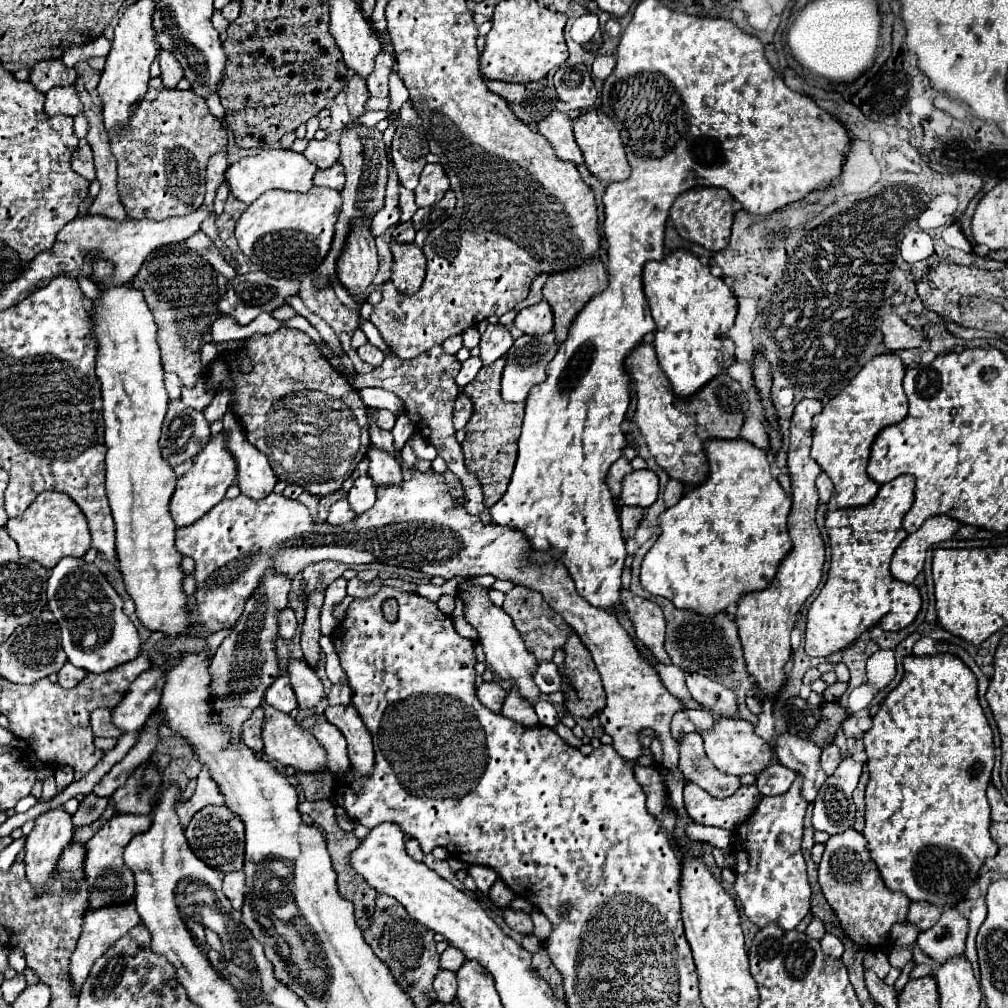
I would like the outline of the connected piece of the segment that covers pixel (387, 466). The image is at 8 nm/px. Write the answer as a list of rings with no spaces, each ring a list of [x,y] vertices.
[[[373,444],[367,450],[369,458],[369,476],[375,484],[401,484],[401,466],[397,460],[385,452],[375,448]]]

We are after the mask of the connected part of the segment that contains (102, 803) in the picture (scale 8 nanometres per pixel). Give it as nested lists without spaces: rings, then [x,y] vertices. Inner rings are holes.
[[[87,794],[85,800],[81,802],[77,814],[73,816],[75,828],[81,828],[81,826],[85,826],[85,824],[95,822],[95,820],[103,814],[103,810],[107,808],[107,804],[109,804],[107,798],[97,798],[97,796],[93,796],[93,794]]]

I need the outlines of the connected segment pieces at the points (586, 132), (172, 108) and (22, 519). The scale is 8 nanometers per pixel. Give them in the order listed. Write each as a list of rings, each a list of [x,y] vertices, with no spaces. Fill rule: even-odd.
[[[589,110],[589,112],[581,114],[575,120],[575,140],[583,152],[585,166],[601,184],[611,184],[611,182],[629,178],[631,168],[625,158],[625,148],[623,148],[619,130],[609,116],[605,116],[603,112],[597,112],[597,110]]]
[[[151,78],[145,98],[137,104],[135,114],[129,118],[119,134],[111,134],[111,152],[119,164],[119,198],[129,218],[165,220],[169,216],[185,216],[197,210],[205,196],[205,164],[213,152],[227,146],[227,130],[217,120],[203,98],[191,90],[165,88],[161,78]]]
[[[41,492],[35,502],[17,518],[11,518],[5,526],[11,538],[17,542],[23,558],[31,558],[45,568],[55,568],[65,556],[81,558],[91,548],[91,534],[87,518],[81,508],[63,492]]]

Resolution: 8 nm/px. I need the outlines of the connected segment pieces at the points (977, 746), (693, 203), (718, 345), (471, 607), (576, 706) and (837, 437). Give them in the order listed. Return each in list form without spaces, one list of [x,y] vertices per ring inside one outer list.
[[[937,654],[937,656],[923,656],[923,658],[907,656],[903,660],[903,666],[905,666],[905,674],[903,674],[901,684],[893,692],[889,692],[889,696],[881,704],[879,712],[873,716],[873,728],[869,732],[865,732],[867,768],[869,768],[871,778],[869,778],[867,792],[865,792],[867,810],[865,810],[863,836],[867,840],[871,860],[877,864],[881,878],[889,890],[903,892],[911,902],[919,900],[919,902],[929,902],[929,904],[941,906],[941,908],[953,908],[959,900],[963,900],[967,896],[969,888],[977,882],[979,868],[983,866],[983,862],[997,854],[997,844],[989,836],[991,818],[989,818],[989,802],[985,798],[985,790],[989,786],[991,770],[995,764],[993,730],[991,730],[991,726],[985,718],[985,712],[977,700],[977,678],[959,658],[955,658],[951,654]]]
[[[695,186],[677,196],[671,206],[671,222],[681,238],[701,244],[707,250],[723,250],[729,244],[733,224],[733,198],[725,188]]]
[[[675,250],[667,254],[661,262],[647,262],[643,270],[643,288],[651,306],[653,320],[657,324],[657,332],[653,338],[653,348],[657,360],[671,380],[675,396],[689,398],[697,390],[701,390],[709,380],[723,374],[733,362],[733,340],[729,338],[729,328],[737,316],[737,298],[731,288],[723,282],[723,278],[715,278],[709,272],[709,266],[703,266],[691,252]]]
[[[465,580],[465,582],[457,588],[457,598],[463,600],[463,614],[465,614],[465,620],[479,632],[479,642],[483,644],[485,658],[487,658],[487,664],[491,666],[491,670],[497,672],[505,682],[517,684],[519,694],[521,694],[525,700],[529,700],[531,704],[535,704],[537,698],[539,698],[539,694],[541,694],[539,688],[537,688],[535,682],[533,682],[533,672],[535,672],[535,668],[537,668],[537,660],[535,660],[535,656],[525,648],[523,638],[521,638],[519,632],[515,630],[511,616],[509,616],[503,608],[497,608],[497,606],[491,602],[491,598],[489,598],[489,588],[479,586],[479,584],[473,584],[471,580]]]
[[[575,632],[569,634],[565,646],[563,646],[563,652],[565,652],[565,664],[563,668],[559,668],[559,674],[561,674],[561,688],[559,692],[563,692],[563,698],[565,698],[565,708],[571,716],[575,718],[593,718],[597,712],[601,712],[605,708],[605,690],[603,690],[603,682],[601,682],[601,676],[591,660],[591,654],[589,650],[583,646],[583,642],[579,640],[579,636]]]
[[[893,352],[881,354],[833,398],[823,406],[823,412],[813,418],[813,446],[811,458],[827,472],[835,484],[835,496],[827,502],[827,510],[867,506],[879,492],[879,484],[867,476],[869,450],[875,436],[891,426],[901,422],[907,416],[907,396],[903,392],[905,364]]]

